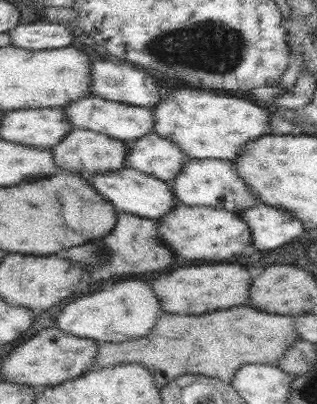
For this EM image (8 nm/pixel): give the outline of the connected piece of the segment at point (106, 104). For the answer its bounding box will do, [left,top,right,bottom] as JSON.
[62,96,156,143]

